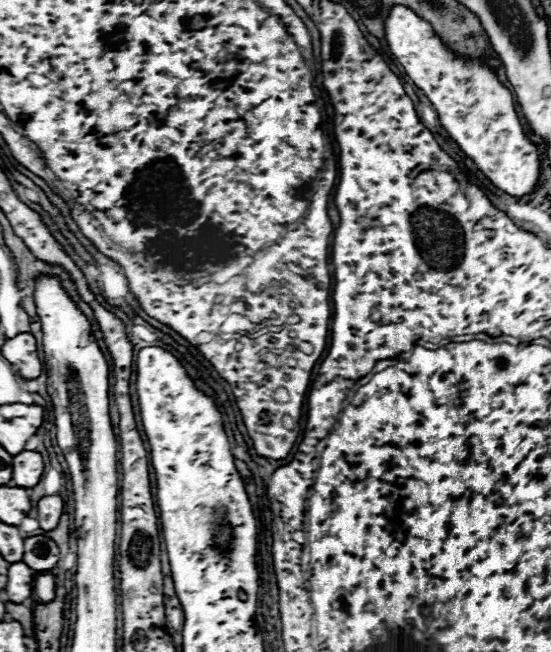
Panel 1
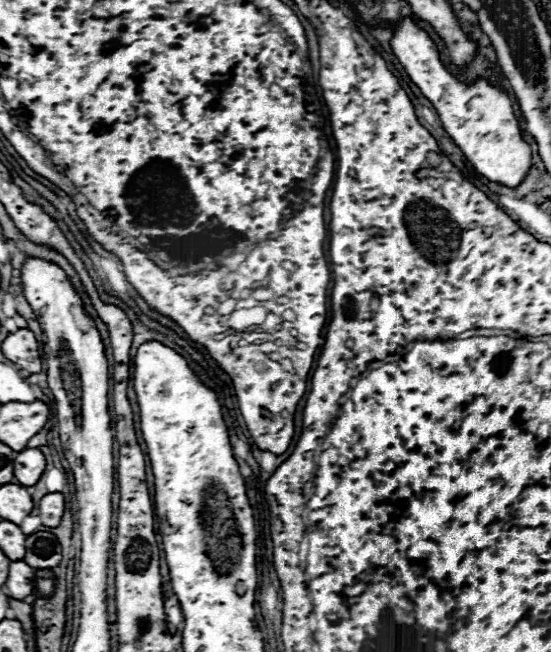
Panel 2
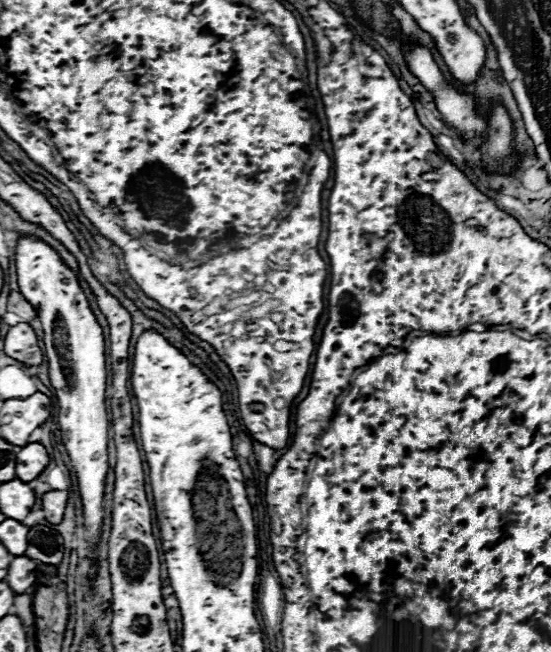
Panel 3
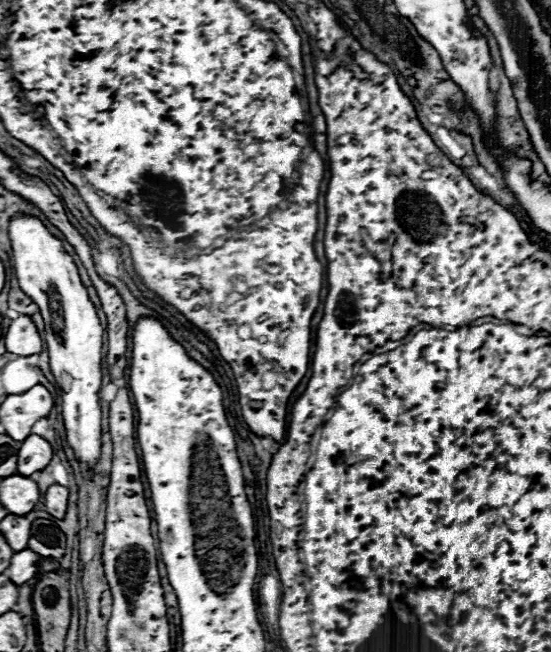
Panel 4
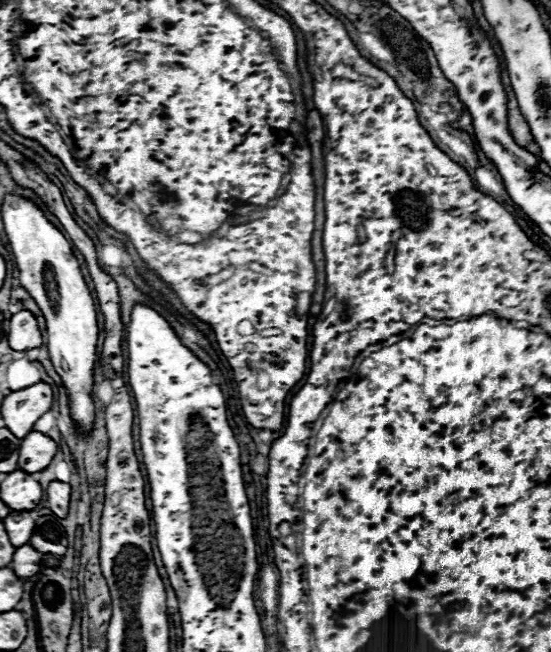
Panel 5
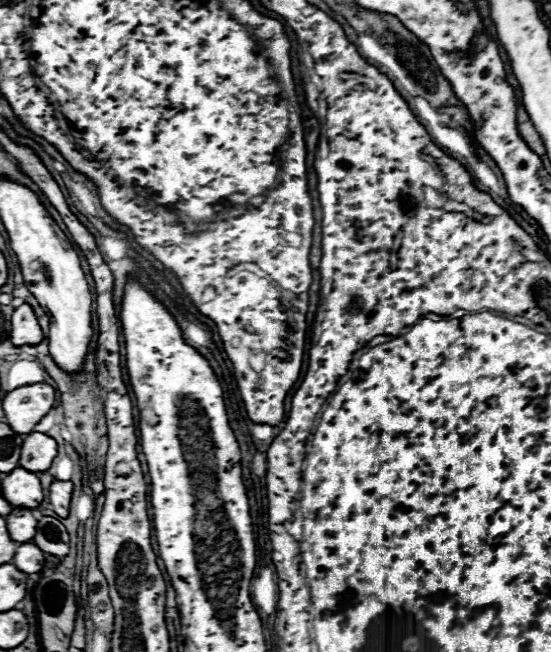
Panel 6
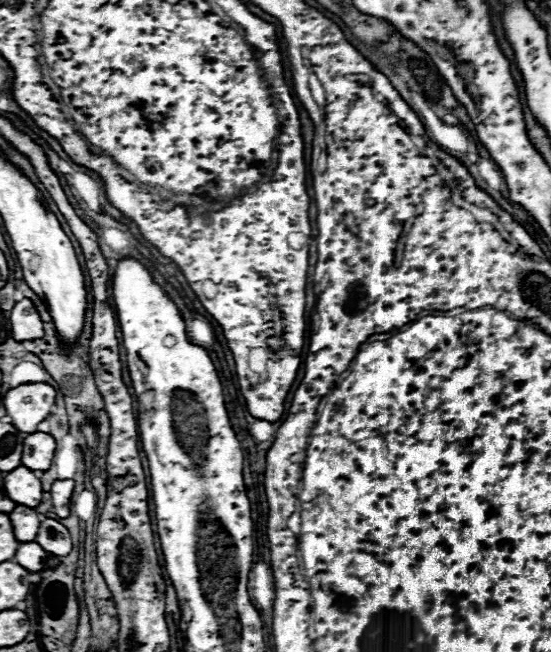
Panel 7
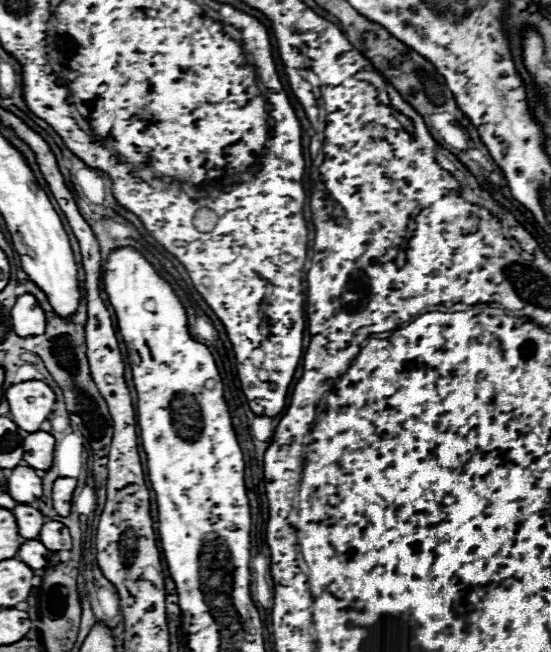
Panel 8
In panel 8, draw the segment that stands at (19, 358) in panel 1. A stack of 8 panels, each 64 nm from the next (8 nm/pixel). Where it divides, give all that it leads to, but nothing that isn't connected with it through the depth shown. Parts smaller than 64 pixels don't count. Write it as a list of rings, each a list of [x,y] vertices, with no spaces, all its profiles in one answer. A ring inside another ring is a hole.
[[[32,294],[18,296],[10,316],[12,316],[14,332],[22,338],[38,336],[38,334],[44,334],[46,330],[46,314]]]

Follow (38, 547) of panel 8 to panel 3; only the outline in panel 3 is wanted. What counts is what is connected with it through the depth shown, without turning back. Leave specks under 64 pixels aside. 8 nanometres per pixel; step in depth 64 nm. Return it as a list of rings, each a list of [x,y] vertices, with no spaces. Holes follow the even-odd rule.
[[[26,554],[14,556],[6,574],[6,582],[16,594],[26,592],[28,586],[36,582],[36,562],[30,560]]]

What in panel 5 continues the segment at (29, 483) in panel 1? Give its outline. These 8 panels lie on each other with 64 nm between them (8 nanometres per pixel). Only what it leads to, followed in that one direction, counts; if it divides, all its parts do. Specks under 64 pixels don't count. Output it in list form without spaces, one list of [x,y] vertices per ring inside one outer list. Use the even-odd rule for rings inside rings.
[[[30,432],[22,440],[18,468],[28,474],[42,472],[44,468],[48,468],[48,464],[56,456],[56,450],[58,450],[58,446],[50,436],[40,434],[40,432]]]

